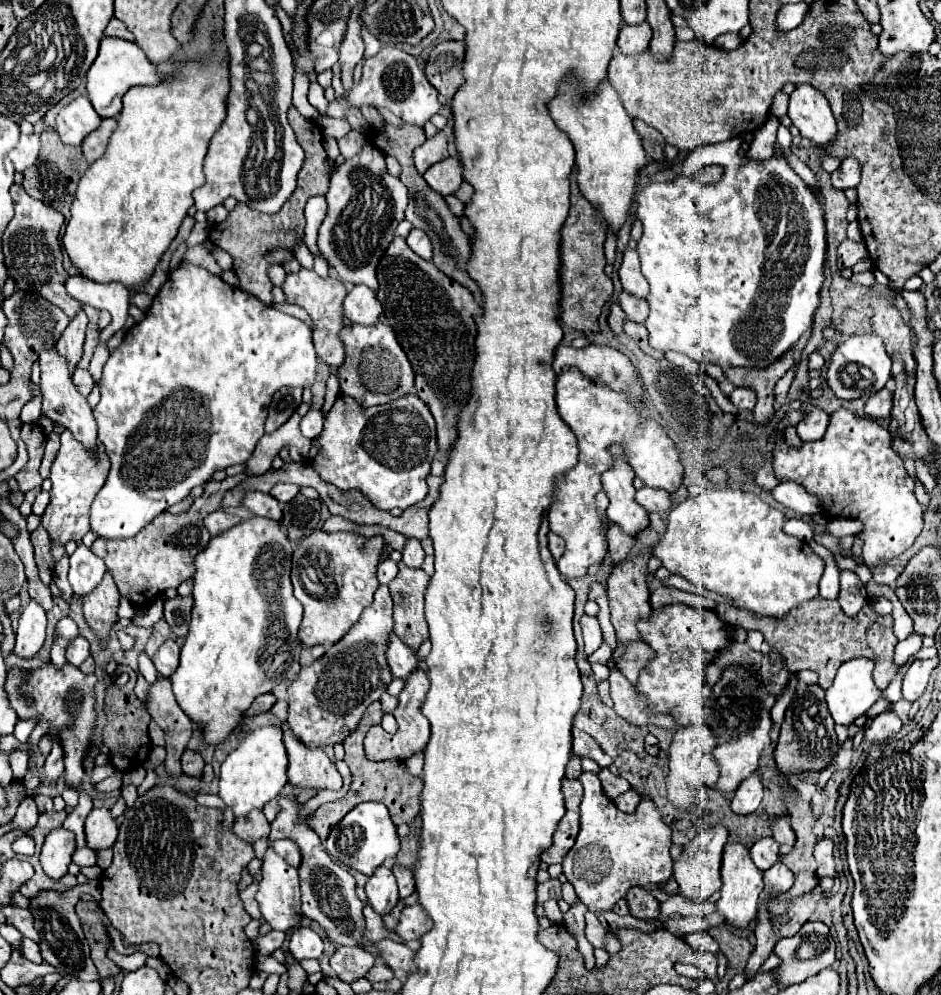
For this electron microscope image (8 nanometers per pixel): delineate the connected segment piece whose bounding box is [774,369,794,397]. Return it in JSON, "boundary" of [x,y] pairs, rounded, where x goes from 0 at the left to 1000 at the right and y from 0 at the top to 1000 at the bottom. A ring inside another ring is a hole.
{"boundary":[[[840,371],[827,385],[825,385],[825,389],[823,389],[823,397],[825,399],[829,399],[829,397],[835,397],[837,395],[837,391],[840,391],[840,385],[842,385],[842,381],[844,381],[844,371]]]}

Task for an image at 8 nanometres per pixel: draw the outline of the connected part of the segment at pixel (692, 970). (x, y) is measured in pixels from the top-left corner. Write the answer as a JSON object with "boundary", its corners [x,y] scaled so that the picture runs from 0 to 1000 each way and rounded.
{"boundary":[[[718,968],[716,970],[718,972],[718,976],[723,978],[723,980],[727,980],[727,982],[738,982],[738,984],[748,984],[748,978],[742,974],[742,972],[738,972],[738,970],[725,970],[725,968]]]}

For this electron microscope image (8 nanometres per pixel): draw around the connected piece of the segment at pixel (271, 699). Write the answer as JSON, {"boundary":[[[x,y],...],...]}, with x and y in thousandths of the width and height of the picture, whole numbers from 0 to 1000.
{"boundary":[[[283,696],[283,698],[276,698],[276,701],[272,701],[270,703],[270,707],[266,709],[266,713],[261,715],[261,719],[274,719],[274,717],[281,717],[281,715],[285,715],[289,709],[293,707],[293,701],[289,698],[289,696]]]}

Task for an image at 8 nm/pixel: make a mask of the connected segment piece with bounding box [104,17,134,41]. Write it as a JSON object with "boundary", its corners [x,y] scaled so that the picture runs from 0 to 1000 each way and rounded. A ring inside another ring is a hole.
{"boundary":[[[123,17],[117,19],[113,31],[111,31],[115,37],[130,37],[130,39],[136,39],[136,41],[142,41],[142,35],[130,25],[130,21],[125,21]]]}

